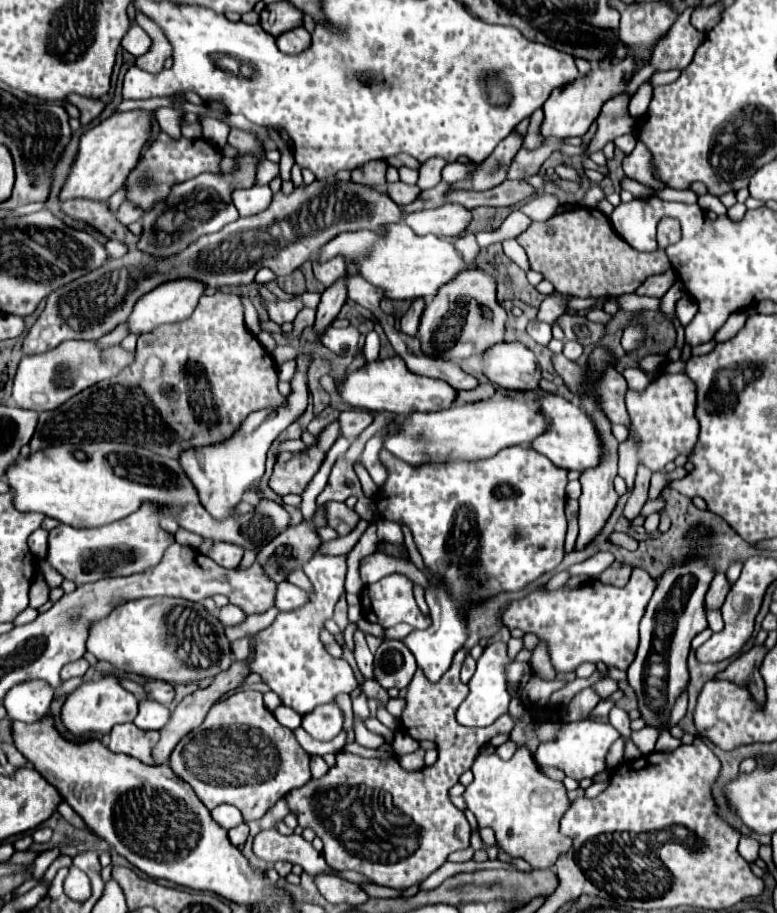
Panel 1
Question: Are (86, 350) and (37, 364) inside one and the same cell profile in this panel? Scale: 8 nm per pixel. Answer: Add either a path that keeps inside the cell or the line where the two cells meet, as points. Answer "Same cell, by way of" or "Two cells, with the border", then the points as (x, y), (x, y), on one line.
Same cell, by way of (61, 353)

